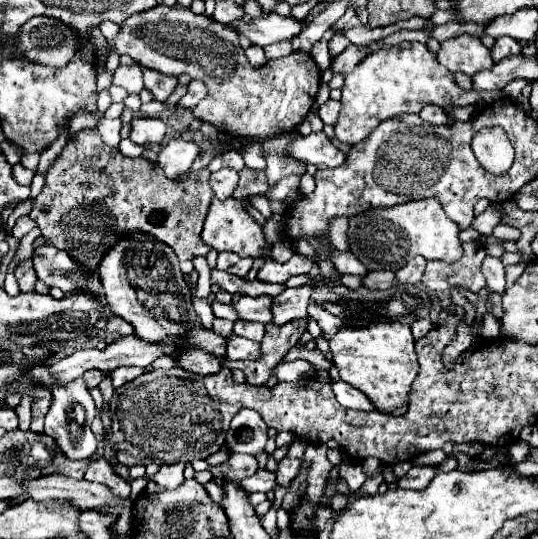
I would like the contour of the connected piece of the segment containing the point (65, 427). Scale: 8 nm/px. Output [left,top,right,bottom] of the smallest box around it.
[45,380,97,460]

